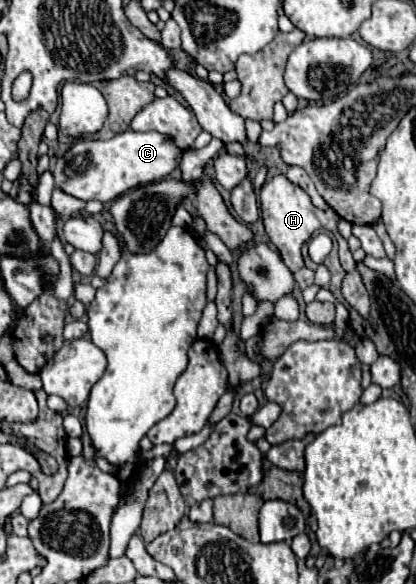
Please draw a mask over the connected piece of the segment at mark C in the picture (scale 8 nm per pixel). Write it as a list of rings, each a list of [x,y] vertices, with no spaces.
[[[125,130],[109,140],[77,140],[67,154],[57,160],[53,176],[57,188],[79,200],[111,202],[139,184],[167,178],[175,168],[179,168],[183,154],[185,150],[161,132]]]

